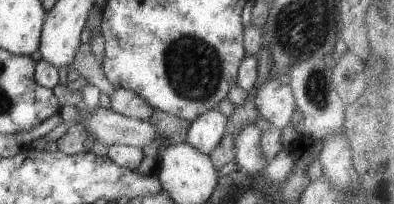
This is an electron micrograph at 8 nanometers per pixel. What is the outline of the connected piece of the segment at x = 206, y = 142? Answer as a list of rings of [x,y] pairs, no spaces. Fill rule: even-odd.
[[[217,108],[206,111],[190,122],[184,142],[208,155],[214,147],[217,147],[225,126],[226,117],[221,115]]]

